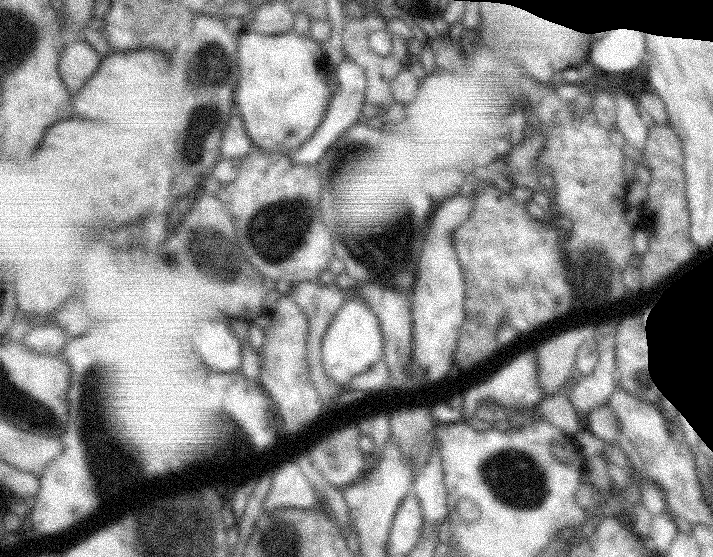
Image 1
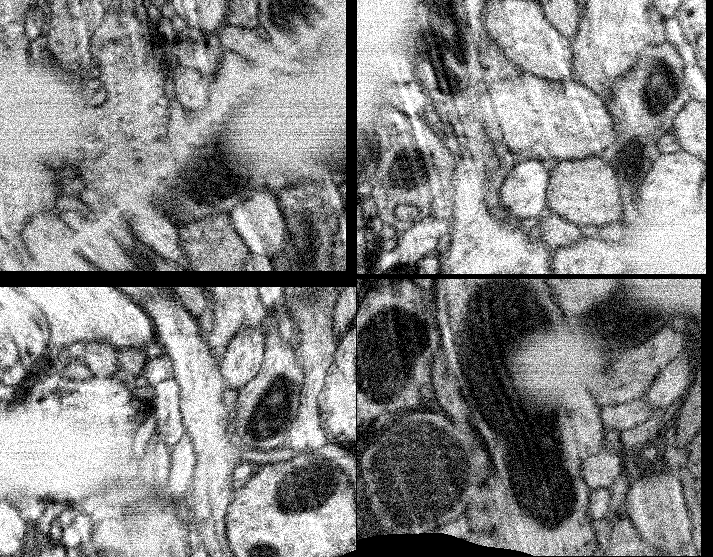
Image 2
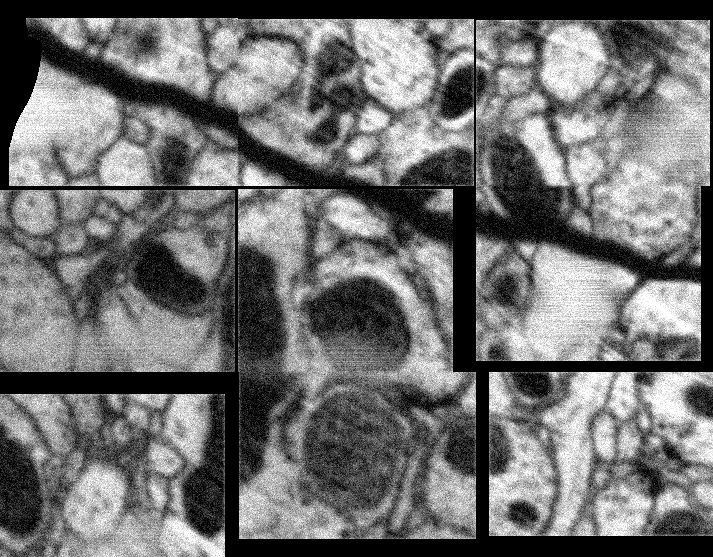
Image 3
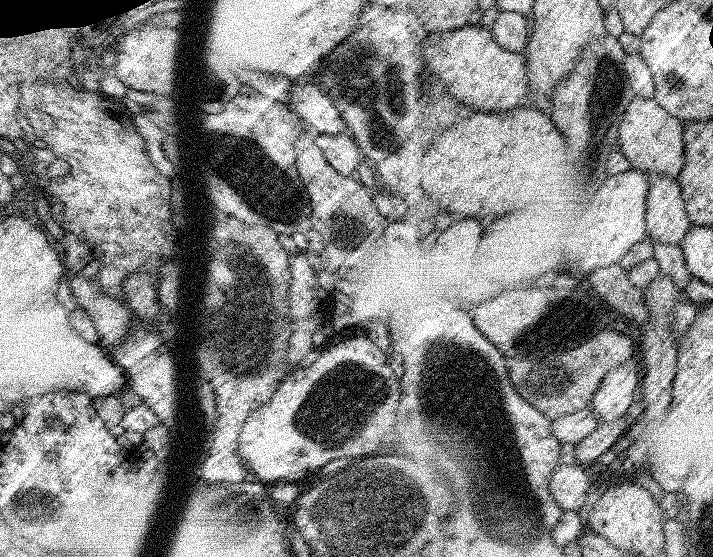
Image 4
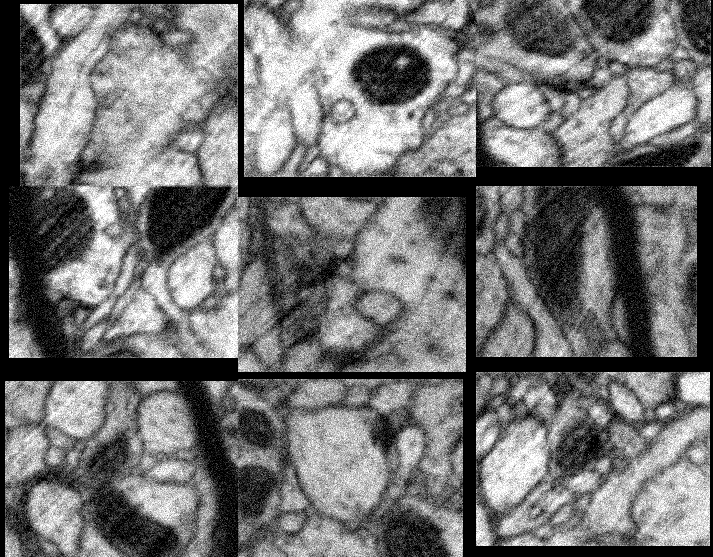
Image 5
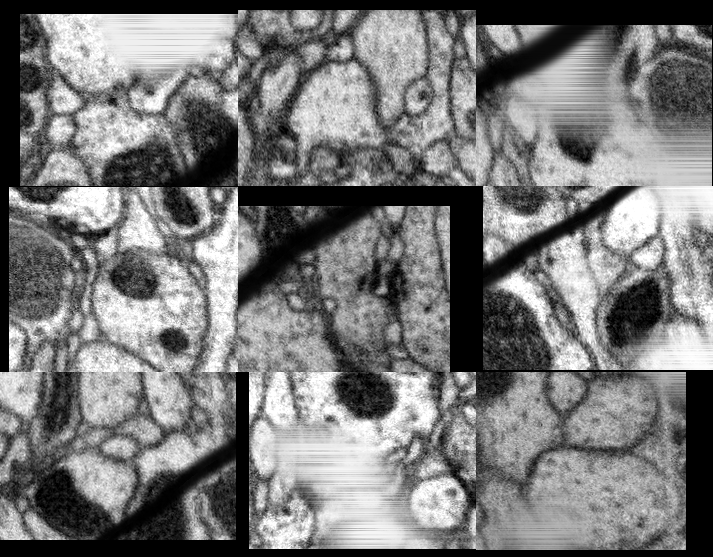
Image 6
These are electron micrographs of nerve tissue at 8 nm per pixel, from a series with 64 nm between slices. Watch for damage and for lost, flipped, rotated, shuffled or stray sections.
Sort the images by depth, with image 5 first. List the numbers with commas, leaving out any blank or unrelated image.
5, 1, 6, 3, 2, 4

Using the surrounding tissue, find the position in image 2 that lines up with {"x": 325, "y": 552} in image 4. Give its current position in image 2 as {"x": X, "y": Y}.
{"x": 382, "y": 507}

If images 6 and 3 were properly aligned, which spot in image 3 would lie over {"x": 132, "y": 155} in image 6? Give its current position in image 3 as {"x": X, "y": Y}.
{"x": 427, "y": 166}

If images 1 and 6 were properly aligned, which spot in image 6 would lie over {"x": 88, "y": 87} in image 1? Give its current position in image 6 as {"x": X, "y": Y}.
{"x": 578, "y": 415}

